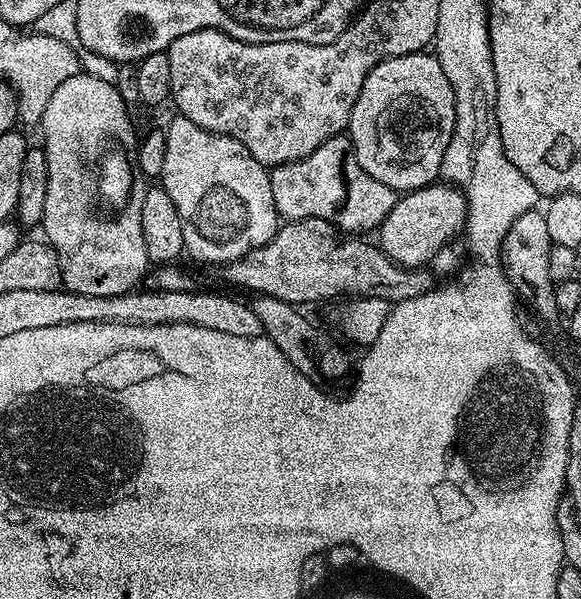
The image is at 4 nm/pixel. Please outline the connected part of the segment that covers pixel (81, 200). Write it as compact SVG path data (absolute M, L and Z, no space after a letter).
M80 73L67 78L51 96L47 107L43 110L39 130L41 130L40 142L45 148L47 157L47 205L43 209L43 217L40 226L45 227L44 238L50 247L55 249L59 257L59 269L61 270L61 287L67 291L83 293L91 297L115 297L116 295L127 295L138 286L137 283L150 270L151 264L147 257L147 245L143 245L143 197L147 190L147 183L139 174L137 162L137 144L139 142L138 132L133 132L134 120L129 118L127 109L123 105L123 97L119 97L116 86L106 81L99 81L98 77Z

